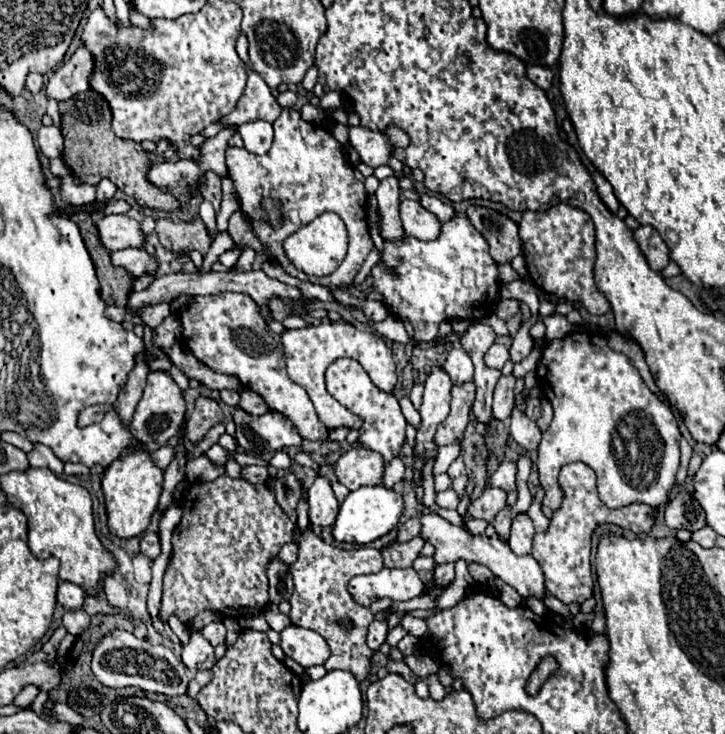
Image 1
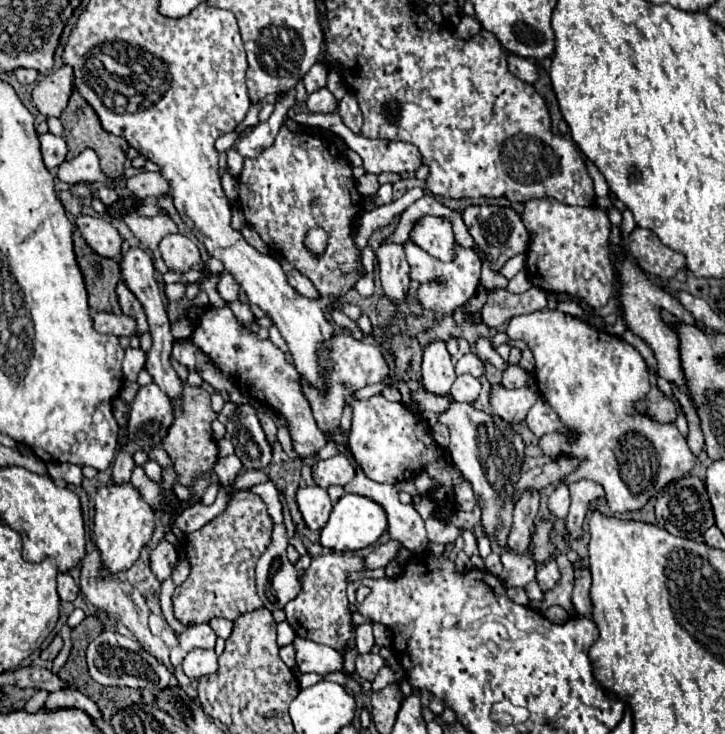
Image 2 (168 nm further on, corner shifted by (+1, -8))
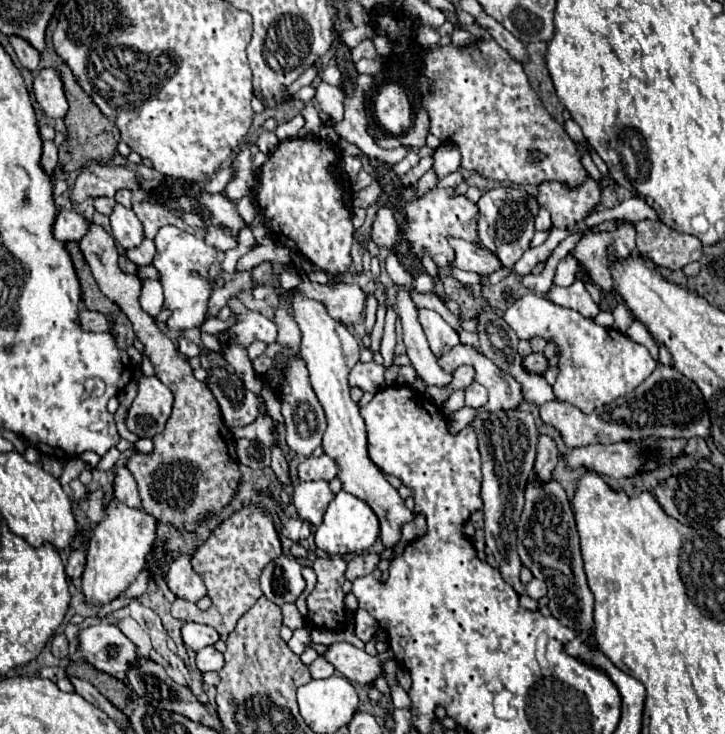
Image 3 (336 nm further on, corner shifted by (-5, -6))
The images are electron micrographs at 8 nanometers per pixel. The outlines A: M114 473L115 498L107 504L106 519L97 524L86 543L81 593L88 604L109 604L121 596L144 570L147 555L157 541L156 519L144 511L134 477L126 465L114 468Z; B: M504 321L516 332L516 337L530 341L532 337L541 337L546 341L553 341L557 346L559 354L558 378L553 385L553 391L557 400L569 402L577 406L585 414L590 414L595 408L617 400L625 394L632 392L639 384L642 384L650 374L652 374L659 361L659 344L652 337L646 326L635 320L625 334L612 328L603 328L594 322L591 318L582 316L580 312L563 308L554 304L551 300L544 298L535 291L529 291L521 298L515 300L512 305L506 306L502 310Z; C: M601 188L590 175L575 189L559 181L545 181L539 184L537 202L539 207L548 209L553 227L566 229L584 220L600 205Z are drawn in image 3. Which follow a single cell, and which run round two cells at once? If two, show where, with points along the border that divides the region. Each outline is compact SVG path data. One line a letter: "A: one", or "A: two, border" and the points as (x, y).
A: two, border (114, 499), (118, 499), (130, 507), (143, 509)
B: two, border (625, 335), (633, 341), (641, 343), (657, 360)
C: one

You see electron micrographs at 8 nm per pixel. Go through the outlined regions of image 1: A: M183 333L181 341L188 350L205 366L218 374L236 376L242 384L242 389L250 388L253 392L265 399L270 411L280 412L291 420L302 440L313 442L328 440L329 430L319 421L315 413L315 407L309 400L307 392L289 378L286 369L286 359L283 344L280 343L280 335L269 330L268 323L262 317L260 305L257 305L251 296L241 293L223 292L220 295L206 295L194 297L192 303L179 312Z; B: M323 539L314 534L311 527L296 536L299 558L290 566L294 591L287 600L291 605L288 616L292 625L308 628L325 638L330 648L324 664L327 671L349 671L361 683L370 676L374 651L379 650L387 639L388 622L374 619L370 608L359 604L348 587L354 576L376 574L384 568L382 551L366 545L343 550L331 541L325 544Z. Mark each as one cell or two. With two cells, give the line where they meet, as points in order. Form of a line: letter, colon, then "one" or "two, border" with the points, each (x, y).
A: one
B: two, border (374, 619), (367, 626), (365, 637), (366, 645), (373, 651)

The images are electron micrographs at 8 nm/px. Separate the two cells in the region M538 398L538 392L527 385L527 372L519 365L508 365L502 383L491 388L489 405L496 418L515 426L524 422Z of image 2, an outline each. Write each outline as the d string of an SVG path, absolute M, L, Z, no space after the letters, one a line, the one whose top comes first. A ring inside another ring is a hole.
M508 365L506 372L502 373L502 383L506 389L527 387L527 372L519 365Z
M493 385L489 399L490 409L496 418L509 422L510 425L520 425L524 422L528 411L539 400L538 392L528 386L518 389L506 389L503 385Z

